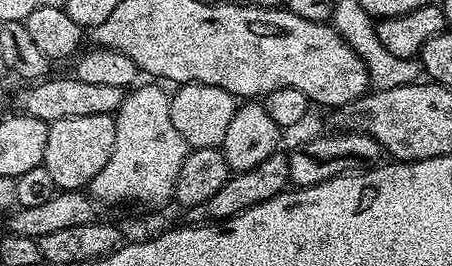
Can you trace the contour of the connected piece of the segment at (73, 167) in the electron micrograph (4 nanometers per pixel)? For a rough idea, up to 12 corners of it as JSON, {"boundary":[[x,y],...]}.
{"boundary":[[114,115],[50,124],[42,166],[82,191],[108,165]]}

